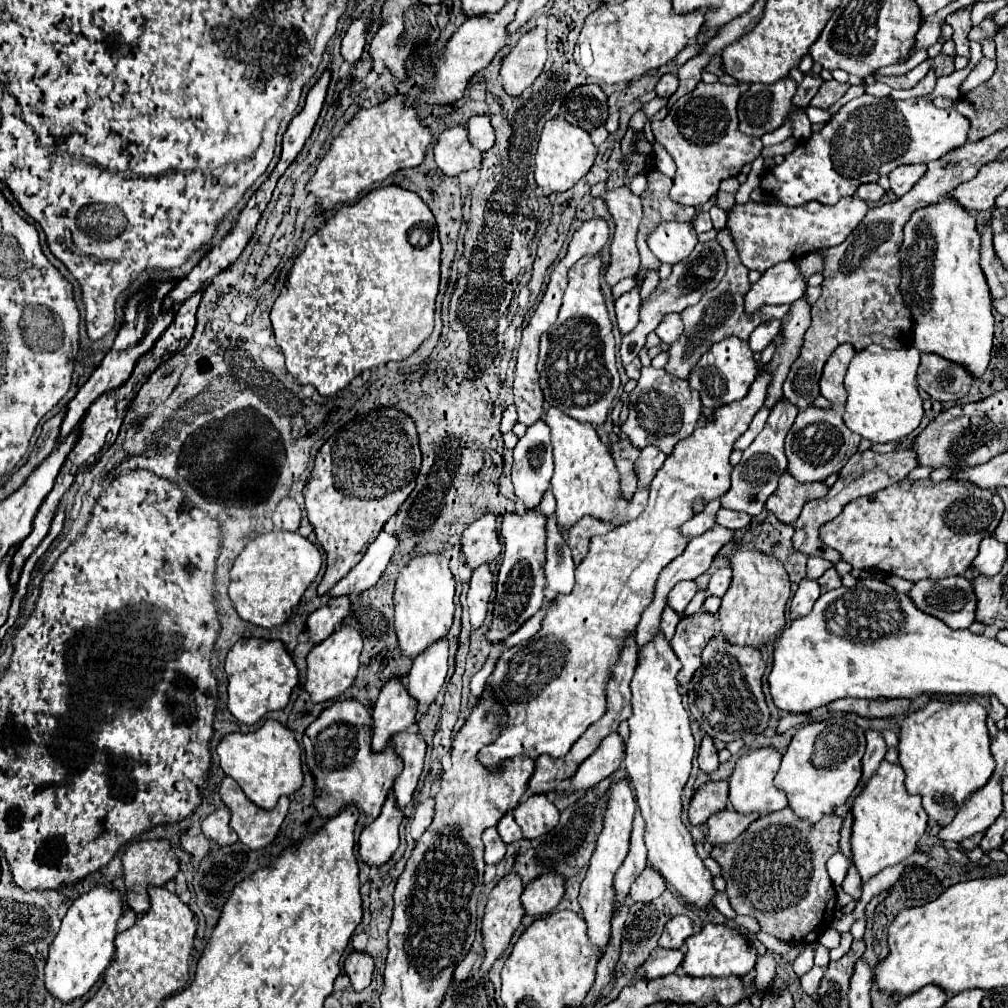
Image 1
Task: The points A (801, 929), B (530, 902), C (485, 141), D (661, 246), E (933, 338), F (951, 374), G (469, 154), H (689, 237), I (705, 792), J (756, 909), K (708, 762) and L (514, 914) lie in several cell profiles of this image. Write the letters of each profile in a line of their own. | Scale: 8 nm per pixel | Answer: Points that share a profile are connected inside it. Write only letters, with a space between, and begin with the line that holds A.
A J
B
C
D H
E
F
G
I
K
L

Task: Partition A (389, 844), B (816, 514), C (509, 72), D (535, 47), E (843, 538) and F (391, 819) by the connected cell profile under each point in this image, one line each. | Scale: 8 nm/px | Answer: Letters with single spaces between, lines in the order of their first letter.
A F
B
C D
E

